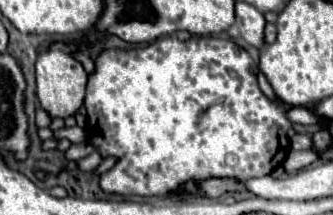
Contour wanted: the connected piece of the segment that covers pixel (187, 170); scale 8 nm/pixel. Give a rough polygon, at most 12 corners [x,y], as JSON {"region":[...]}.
{"region":[[232,40],[102,50],[100,188],[260,178],[286,104]]}

